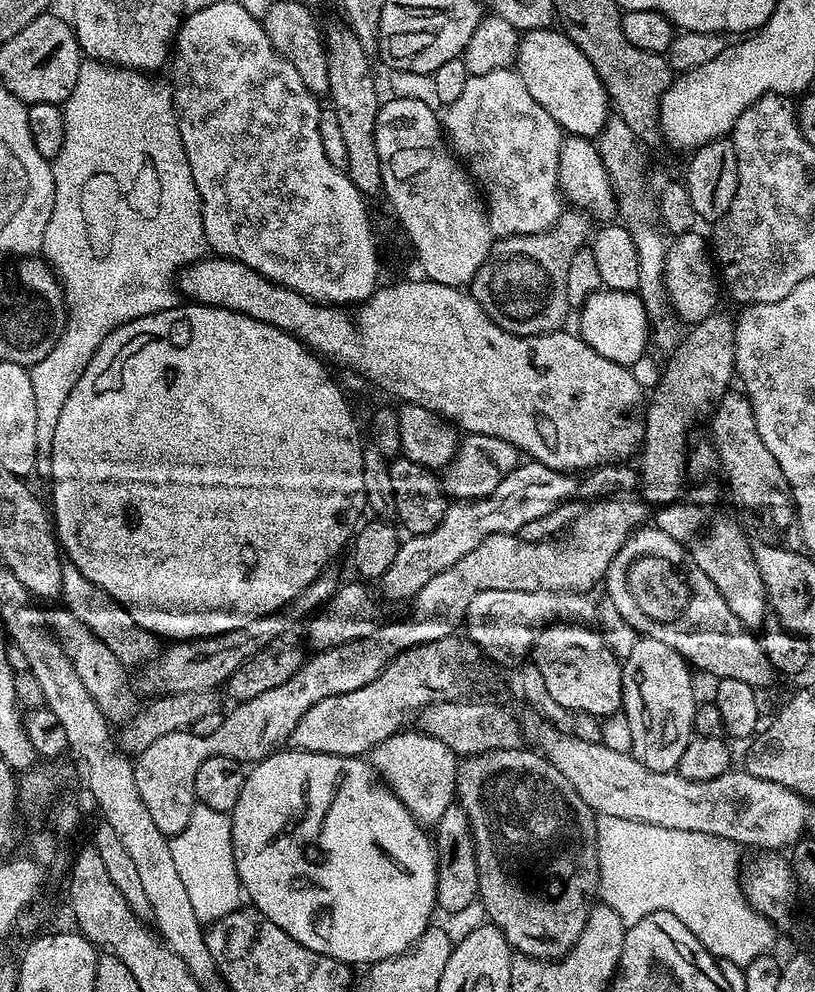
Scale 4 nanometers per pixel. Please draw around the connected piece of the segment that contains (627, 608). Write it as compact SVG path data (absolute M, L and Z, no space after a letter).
M644 526L633 532L631 538L623 544L621 550L611 560L604 579L605 586L607 588L605 590L607 597L610 597L612 602L614 602L616 610L620 612L625 622L635 629L639 635L655 638L658 642L663 642L666 646L670 646L671 649L687 660L689 665L692 665L695 669L699 670L700 668L702 671L712 675L712 678L738 678L738 682L746 682L750 687L757 690L763 690L763 688L778 680L778 673L776 669L770 666L759 639L749 629L745 628L742 622L738 622L738 618L732 613L730 606L726 606L726 598L722 598L722 594L718 594L718 586L714 586L714 582L711 582L710 578L692 561L691 553L687 550L687 547L681 541L670 538L660 528Z

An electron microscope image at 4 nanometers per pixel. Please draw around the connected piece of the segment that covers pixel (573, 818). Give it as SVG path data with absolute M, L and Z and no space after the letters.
M531 747L503 748L493 752L483 752L477 756L470 756L459 761L456 769L456 800L462 806L470 822L470 830L476 847L476 861L478 862L478 886L480 887L479 903L487 912L487 919L496 925L506 938L506 942L519 955L529 956L535 960L562 959L574 946L586 926L588 916L597 903L600 894L600 871L598 870L598 842L596 841L596 818L590 806L578 798L578 790L570 786L569 780L564 777L562 770L554 766L539 751Z

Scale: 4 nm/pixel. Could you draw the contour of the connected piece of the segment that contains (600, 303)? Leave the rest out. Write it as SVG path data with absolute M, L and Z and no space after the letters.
M601 290L590 294L584 304L579 305L580 328L578 335L590 346L590 350L598 350L602 358L610 358L610 362L636 366L650 348L650 325L648 315L636 292L610 292Z

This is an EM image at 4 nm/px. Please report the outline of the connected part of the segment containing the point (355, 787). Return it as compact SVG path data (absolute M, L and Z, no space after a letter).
M277 750L265 760L247 769L242 794L238 794L238 802L232 811L232 853L238 870L240 887L243 895L250 899L251 907L261 912L274 926L282 926L294 942L306 946L323 956L329 956L349 966L364 964L371 966L379 960L389 960L408 951L420 936L430 927L428 920L432 911L437 911L436 902L436 850L434 840L425 829L402 806L402 802L389 792L387 788L378 786L374 779L372 765L367 759L359 756L335 756L334 754L318 754L299 750Z

